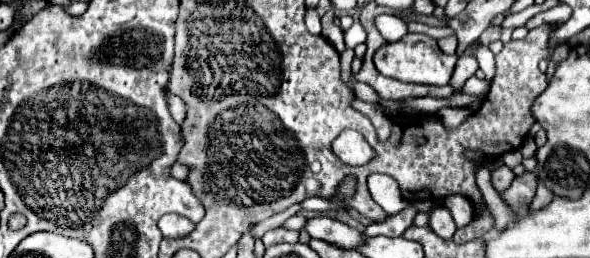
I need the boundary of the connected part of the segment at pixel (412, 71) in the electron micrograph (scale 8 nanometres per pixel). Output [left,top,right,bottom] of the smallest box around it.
[375,32,457,86]

